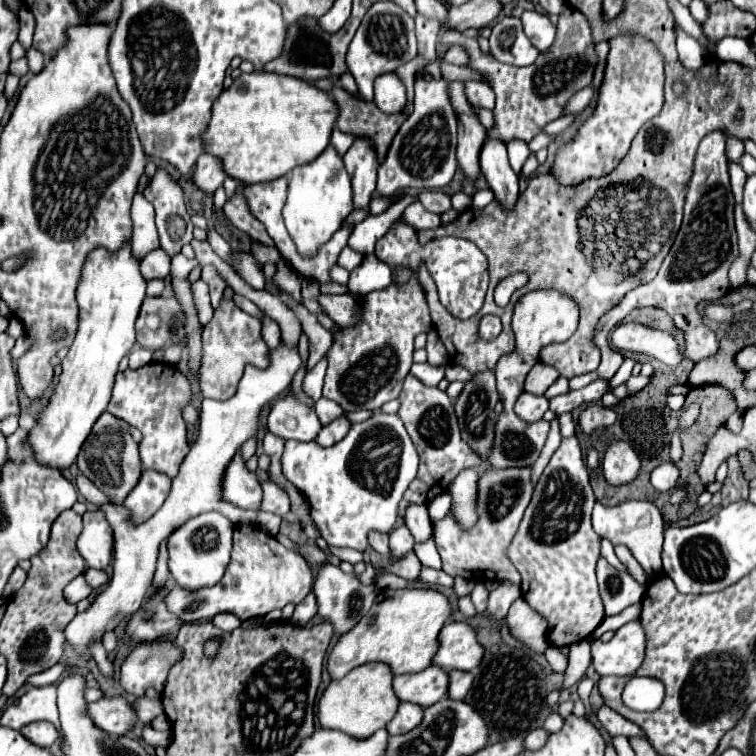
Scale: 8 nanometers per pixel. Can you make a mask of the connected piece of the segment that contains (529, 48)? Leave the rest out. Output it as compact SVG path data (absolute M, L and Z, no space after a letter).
M501 17L493 27L489 43L491 43L491 55L497 61L515 67L531 65L539 57L537 47L531 45L529 37L525 37L519 17Z

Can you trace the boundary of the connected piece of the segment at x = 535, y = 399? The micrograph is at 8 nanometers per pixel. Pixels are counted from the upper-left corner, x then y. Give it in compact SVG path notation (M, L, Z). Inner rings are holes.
M521 393L515 403L515 413L527 423L539 421L547 409L549 409L549 401L533 393Z

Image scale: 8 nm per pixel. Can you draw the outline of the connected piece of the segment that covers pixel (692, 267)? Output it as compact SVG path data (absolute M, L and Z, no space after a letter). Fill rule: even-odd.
M711 131L705 135L705 139L699 143L697 155L695 155L695 165L693 173L687 185L687 197L685 197L685 215L683 215L683 225L677 233L677 239L665 257L657 277L645 285L639 285L637 289L629 291L619 305L615 305L611 311L607 311L595 331L595 343L601 349L601 363L599 369L587 375L579 375L569 379L569 389L583 389L597 377L611 379L617 369L623 363L623 355L615 353L609 347L609 333L613 327L623 321L625 315L629 315L633 309L639 307L661 307L665 309L675 325L685 331L687 335L687 357L693 361L705 361L711 359L719 353L719 345L715 335L711 333L709 327L703 327L701 313L697 311L697 305L707 301L713 303L721 299L731 287L727 281L727 269L731 261L737 257L737 235L735 235L735 225L733 225L733 193L729 185L729 175L727 175L727 157L725 157L725 137L721 131Z

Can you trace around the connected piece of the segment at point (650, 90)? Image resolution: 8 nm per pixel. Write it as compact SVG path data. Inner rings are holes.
M623 35L623 37L615 37L609 39L609 57L607 57L607 69L605 69L605 81L599 87L599 101L597 101L597 109L595 113L581 125L575 141L567 147L563 147L557 153L555 165L553 165L553 175L557 175L557 179L563 185L573 185L577 181L583 181L587 177L601 177L607 175L609 169L615 169L617 163L625 157L625 153L629 151L629 145L633 141L633 137L637 135L637 131L645 125L645 121L653 119L663 105L663 57L657 53L657 49L653 47L651 41L647 41L645 37L637 37L637 35Z

